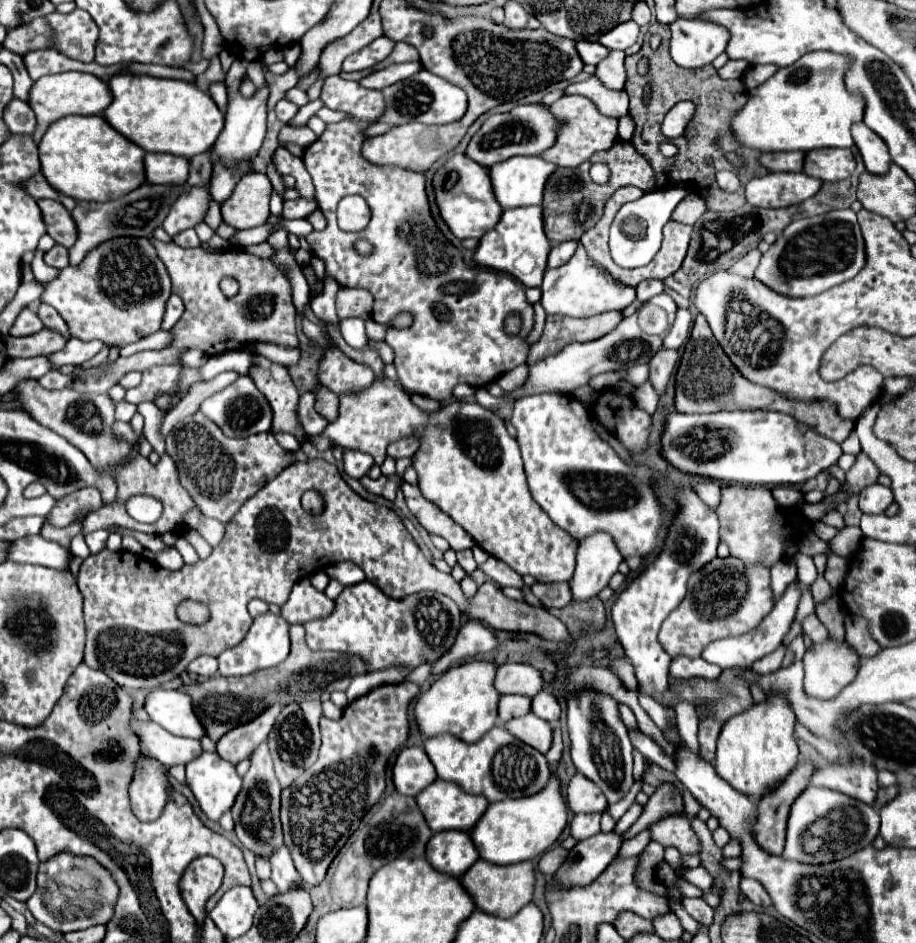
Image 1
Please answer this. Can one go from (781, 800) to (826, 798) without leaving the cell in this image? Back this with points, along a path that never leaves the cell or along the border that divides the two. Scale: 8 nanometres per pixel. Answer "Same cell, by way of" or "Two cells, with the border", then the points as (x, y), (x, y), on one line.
Two cells, with the border (782, 856), (785, 847), (785, 836), (789, 808), (792, 806), (793, 800), (796, 800), (796, 797), (800, 795), (800, 793), (807, 786), (809, 786)

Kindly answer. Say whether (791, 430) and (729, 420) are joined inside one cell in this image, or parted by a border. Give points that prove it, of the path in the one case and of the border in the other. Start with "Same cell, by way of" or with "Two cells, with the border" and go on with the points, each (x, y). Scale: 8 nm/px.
Same cell, by way of (760, 437)

